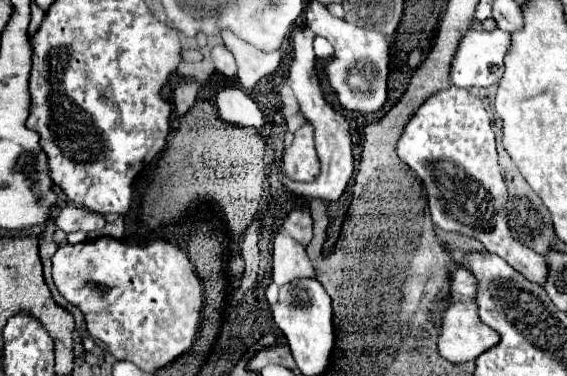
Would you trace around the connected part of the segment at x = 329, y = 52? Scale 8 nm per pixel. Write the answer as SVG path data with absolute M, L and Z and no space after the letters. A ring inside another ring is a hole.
M316 37L316 39L314 39L314 51L316 51L316 55L322 57L322 59L328 59L328 57L334 55L332 45L330 45L328 39L324 39L324 37Z

